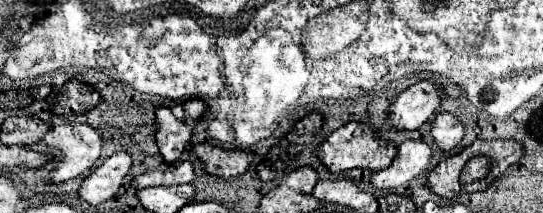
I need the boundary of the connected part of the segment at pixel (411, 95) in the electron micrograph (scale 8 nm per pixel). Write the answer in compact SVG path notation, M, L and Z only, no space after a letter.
M432 80L416 82L404 90L390 106L390 122L398 130L418 130L426 120L432 120L440 112L444 90Z

